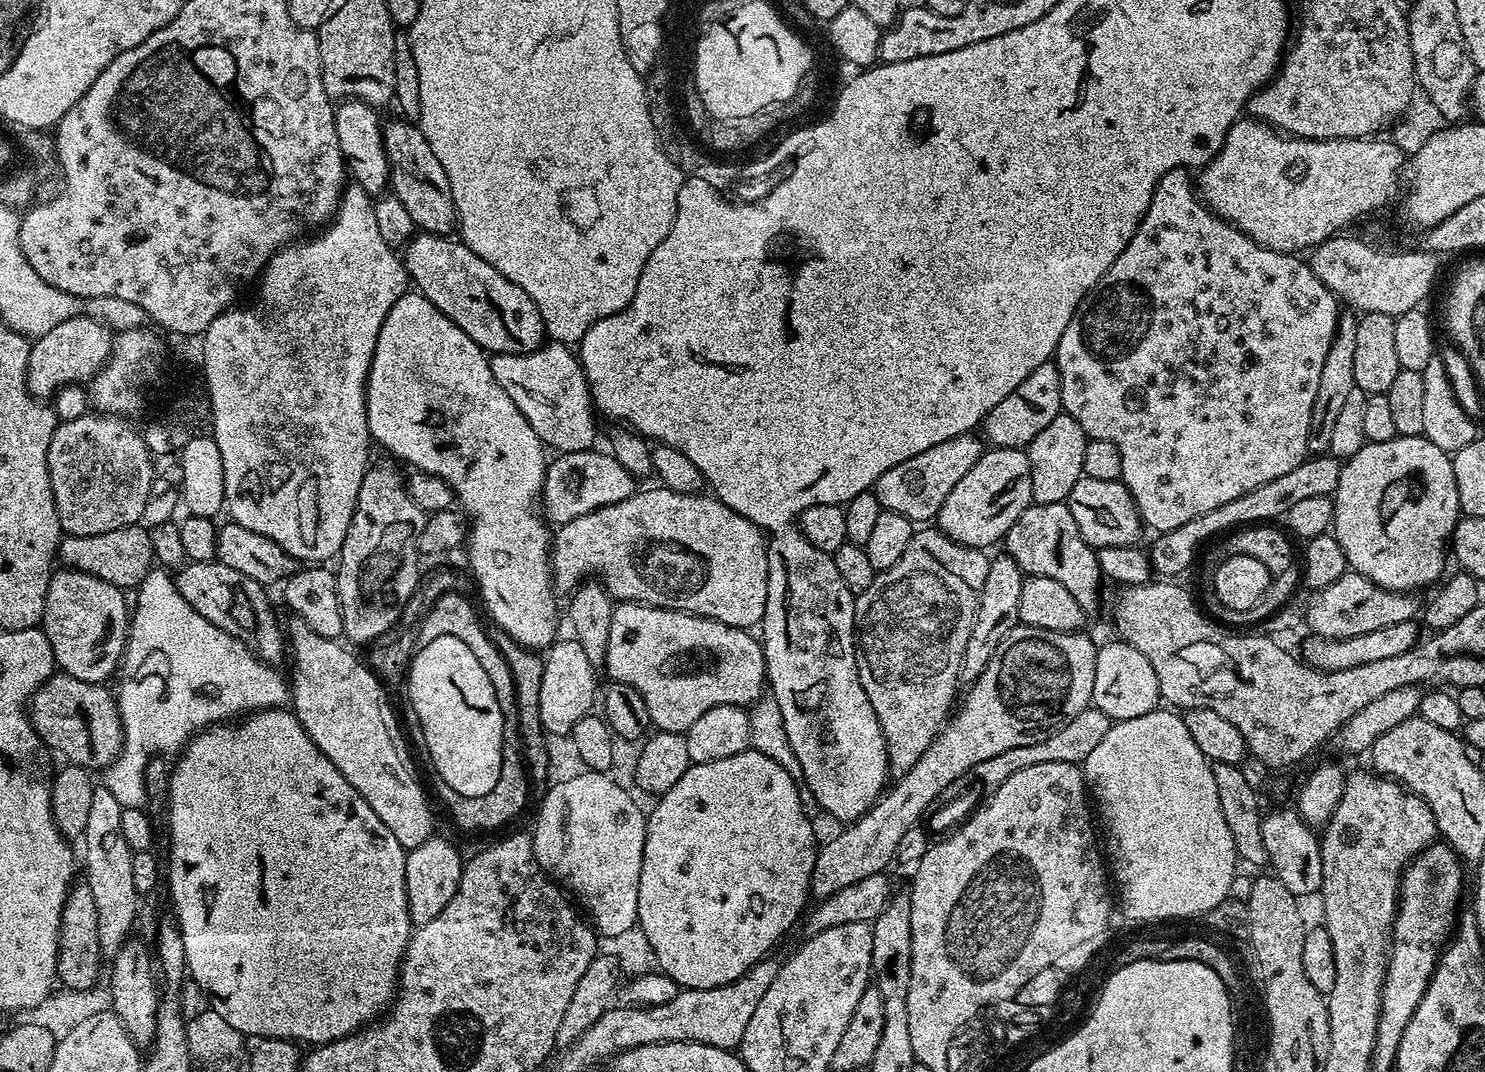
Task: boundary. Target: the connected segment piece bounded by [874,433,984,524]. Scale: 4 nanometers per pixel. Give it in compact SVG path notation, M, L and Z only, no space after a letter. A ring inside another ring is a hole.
M967 433L947 442L940 442L920 454L914 454L914 458L902 462L902 466L886 470L886 474L882 474L882 478L878 478L874 485L881 509L897 512L920 524L933 521L939 515L946 495L950 494L959 479L978 462L984 451L983 439L975 436L977 435Z

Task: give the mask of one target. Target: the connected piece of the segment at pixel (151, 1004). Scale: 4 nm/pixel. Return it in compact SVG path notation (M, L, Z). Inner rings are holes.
M129 938L115 956L111 957L112 973L108 976L108 996L112 999L111 1012L118 1018L118 1022L122 1022L126 1034L130 1036L136 1047L144 1050L156 1037L158 1006L162 996L161 993L156 993L157 977L154 975L154 960L150 955L149 945L147 948L142 941L136 939Z

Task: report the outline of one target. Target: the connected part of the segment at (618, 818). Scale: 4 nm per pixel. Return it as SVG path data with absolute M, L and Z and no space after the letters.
M580 770L577 776L555 781L539 801L536 829L530 832L540 869L580 899L579 907L601 937L637 927L638 882L648 825L635 798L612 778L607 772Z

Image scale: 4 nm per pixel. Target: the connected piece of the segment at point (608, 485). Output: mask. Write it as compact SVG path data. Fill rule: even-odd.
M596 451L562 452L555 457L556 461L553 459L549 463L548 473L544 476L542 512L553 525L565 524L566 521L573 520L575 516L580 516L584 512L592 512L602 506L614 506L614 502L622 502L626 498L630 498L633 492L637 491L638 484L630 474L630 470L626 470L626 466L622 466L622 462L618 462L618 458L614 458L611 451Z

